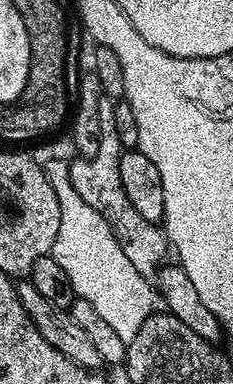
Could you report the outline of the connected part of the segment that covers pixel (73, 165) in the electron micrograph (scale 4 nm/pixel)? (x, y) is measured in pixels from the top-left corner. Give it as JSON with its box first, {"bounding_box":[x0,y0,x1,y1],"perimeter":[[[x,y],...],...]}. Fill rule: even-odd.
{"bounding_box":[69,96,171,279],"perimeter":[[[102,96],[99,100],[99,120],[101,121],[101,139],[99,152],[95,156],[83,158],[74,157],[69,162],[71,184],[83,200],[103,216],[103,220],[110,225],[115,240],[123,248],[124,255],[135,266],[143,277],[152,279],[162,266],[166,265],[165,253],[170,253],[171,246],[167,241],[164,229],[151,220],[143,220],[143,215],[127,200],[127,192],[123,192],[123,180],[119,180],[119,160],[123,147],[119,136],[115,132],[115,102],[114,99]]]}

